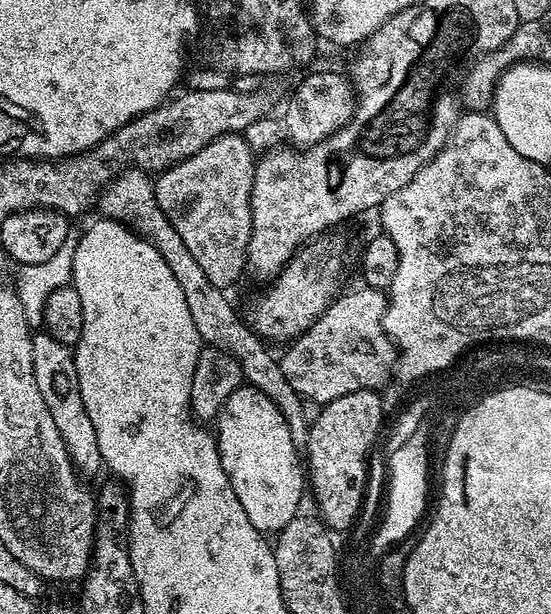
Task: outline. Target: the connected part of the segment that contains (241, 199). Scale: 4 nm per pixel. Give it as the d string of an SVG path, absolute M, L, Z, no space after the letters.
M243 134L222 135L210 141L198 153L180 163L169 167L167 171L159 172L155 180L156 200L166 213L170 225L178 229L178 237L182 237L186 249L198 261L198 266L214 285L225 289L231 288L231 283L240 279L240 274L245 274L248 261L248 246L250 245L250 229L252 228L252 210L250 209L250 197L254 185L254 173L256 172L257 156L252 155L252 147L244 140Z

